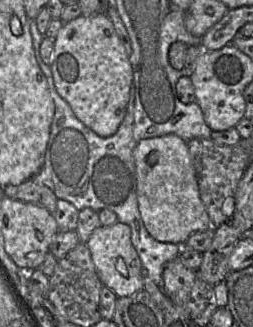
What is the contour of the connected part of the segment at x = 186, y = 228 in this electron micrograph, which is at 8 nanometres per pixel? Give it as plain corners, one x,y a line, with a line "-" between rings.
175,134
143,139
137,143
133,156
138,209
146,230
155,240
183,246
191,235
212,229
208,213
200,199
197,173
186,141

